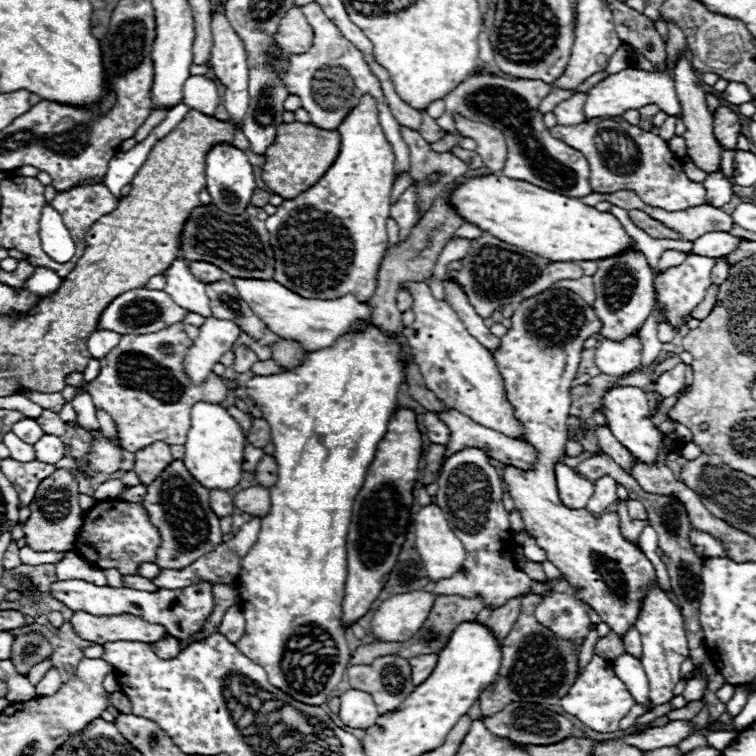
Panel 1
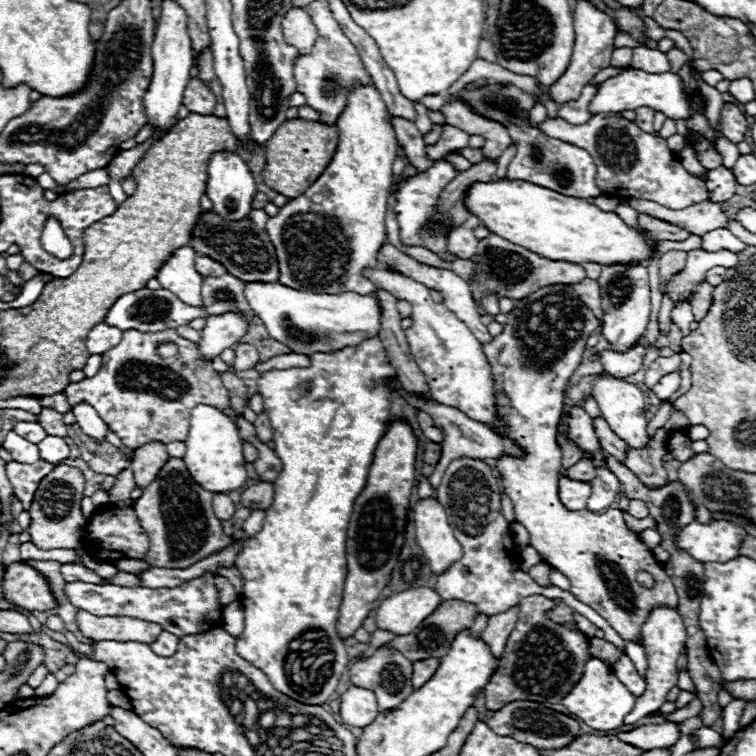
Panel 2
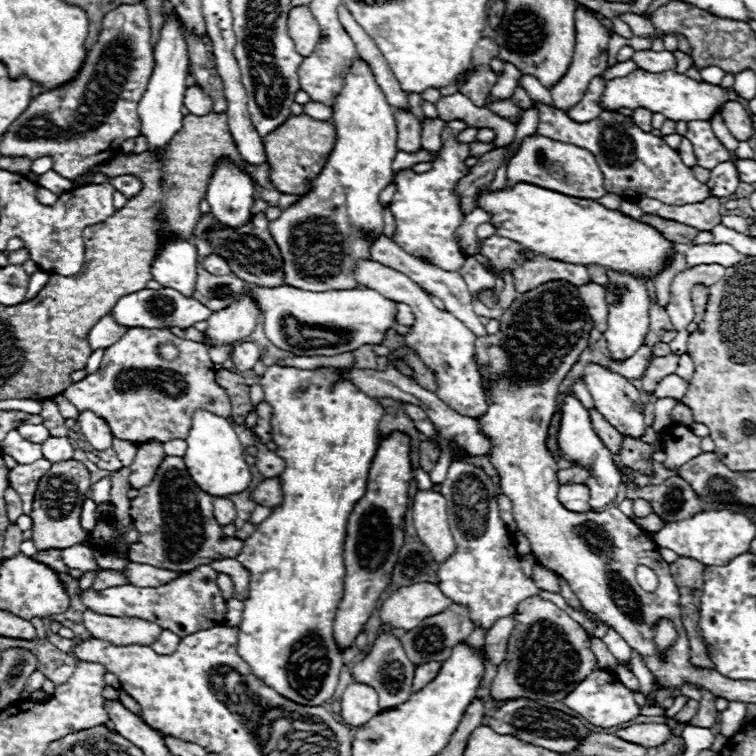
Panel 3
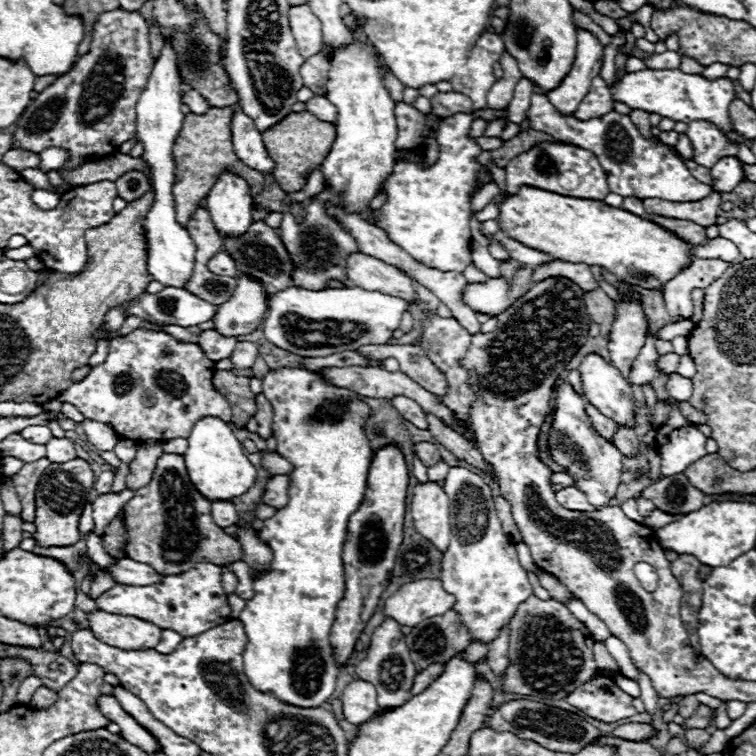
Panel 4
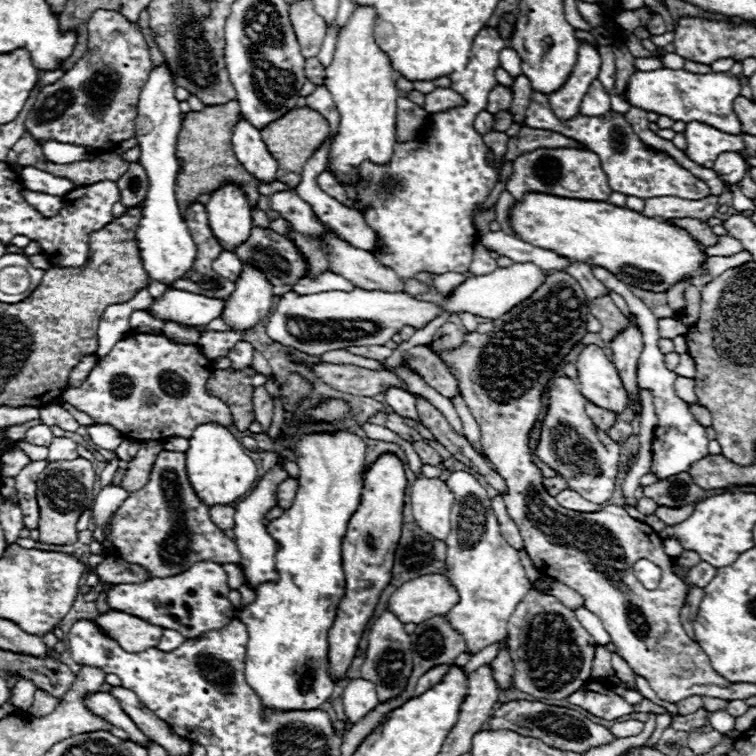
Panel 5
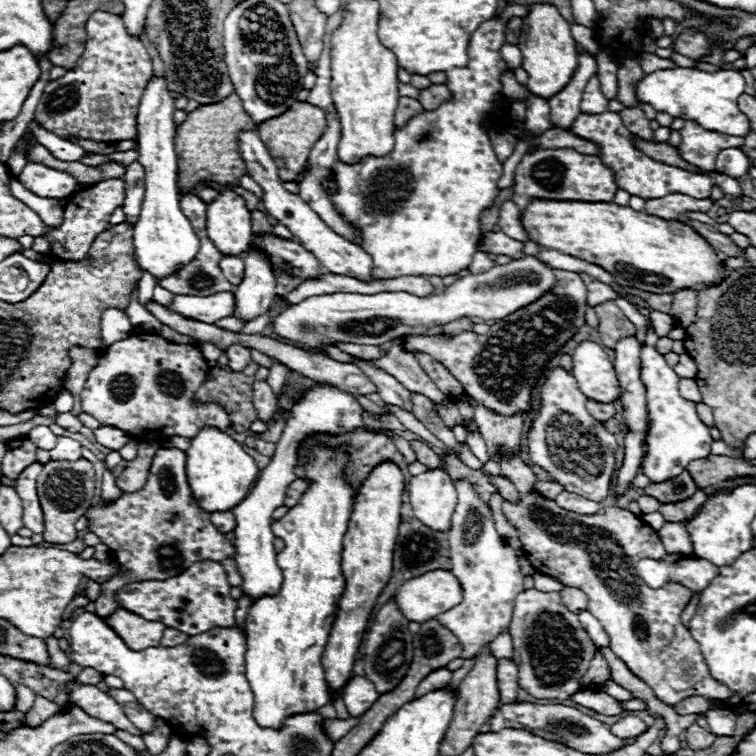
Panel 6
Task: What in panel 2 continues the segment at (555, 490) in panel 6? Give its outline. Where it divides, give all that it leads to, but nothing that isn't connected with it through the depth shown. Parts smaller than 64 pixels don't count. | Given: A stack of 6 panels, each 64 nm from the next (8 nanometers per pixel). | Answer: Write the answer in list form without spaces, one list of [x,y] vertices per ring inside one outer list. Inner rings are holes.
[[[584,458],[584,460],[580,460],[578,464],[574,464],[572,468],[568,468],[568,470],[566,470],[566,474],[568,474],[570,478],[590,482],[590,480],[594,480],[594,476],[596,476],[596,474],[594,474],[594,470],[596,470],[594,462],[592,462],[592,460],[588,460],[588,458]]]

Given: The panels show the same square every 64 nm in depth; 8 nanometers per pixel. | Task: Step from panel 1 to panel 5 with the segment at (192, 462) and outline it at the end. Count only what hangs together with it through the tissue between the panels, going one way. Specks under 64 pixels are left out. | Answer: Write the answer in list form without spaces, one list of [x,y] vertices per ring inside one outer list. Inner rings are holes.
[[[216,422],[200,424],[194,430],[190,438],[190,448],[184,454],[190,484],[200,496],[200,500],[208,506],[232,504],[236,498],[248,494],[258,478],[256,464],[246,456],[244,446],[230,434],[226,426],[220,426]]]

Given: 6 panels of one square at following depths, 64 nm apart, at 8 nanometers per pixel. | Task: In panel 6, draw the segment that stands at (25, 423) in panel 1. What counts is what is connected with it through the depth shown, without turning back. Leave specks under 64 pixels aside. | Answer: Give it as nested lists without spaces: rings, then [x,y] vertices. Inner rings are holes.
[[[36,426],[28,432],[28,440],[32,440],[32,444],[36,444],[38,448],[44,450],[52,450],[56,444],[56,436],[52,434],[52,430],[48,426]]]

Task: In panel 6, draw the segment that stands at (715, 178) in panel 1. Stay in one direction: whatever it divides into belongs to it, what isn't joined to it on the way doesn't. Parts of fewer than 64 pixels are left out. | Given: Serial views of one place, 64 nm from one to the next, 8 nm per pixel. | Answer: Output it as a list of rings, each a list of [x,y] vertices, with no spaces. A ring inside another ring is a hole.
[[[728,148],[722,150],[716,158],[716,172],[726,174],[730,178],[742,178],[750,168],[750,160],[748,156],[740,150],[740,148]]]

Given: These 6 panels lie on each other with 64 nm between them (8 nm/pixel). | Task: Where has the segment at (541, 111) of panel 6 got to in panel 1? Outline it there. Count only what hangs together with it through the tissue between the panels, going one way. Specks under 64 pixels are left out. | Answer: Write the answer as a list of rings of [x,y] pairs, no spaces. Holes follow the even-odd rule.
[[[622,118],[610,120],[590,120],[578,126],[554,126],[548,130],[564,144],[584,152],[592,168],[590,184],[594,192],[616,192],[616,190],[636,190],[638,196],[656,208],[666,212],[678,212],[692,206],[700,206],[706,200],[706,190],[702,184],[688,180],[678,158],[670,152],[666,140],[646,132],[638,126],[628,124]]]

